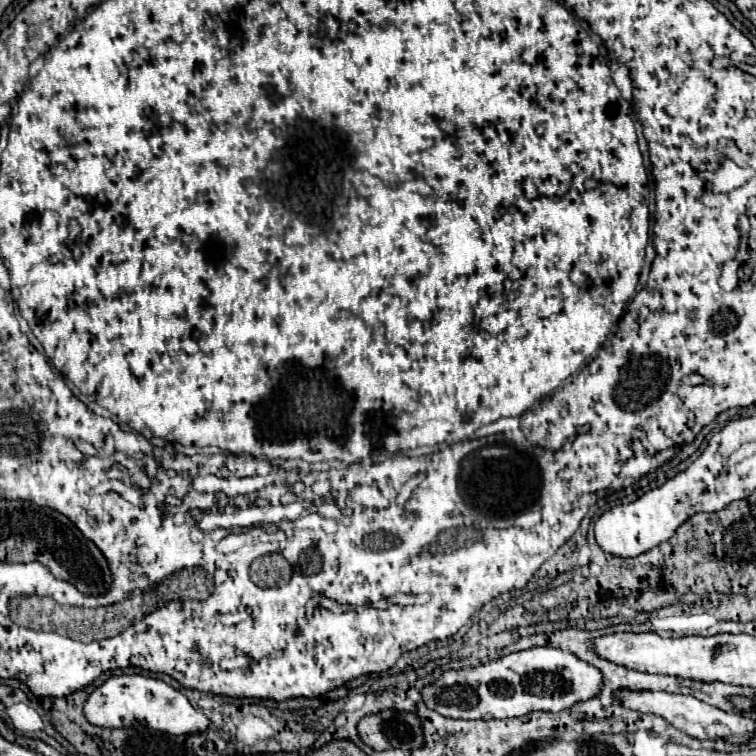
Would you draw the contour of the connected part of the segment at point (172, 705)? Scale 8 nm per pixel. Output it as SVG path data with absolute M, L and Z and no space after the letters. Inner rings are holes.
M140 674L108 678L88 696L84 704L84 716L94 726L126 728L132 724L142 724L168 734L196 734L208 726L208 718L202 712L194 710L184 694L180 694L164 680Z

